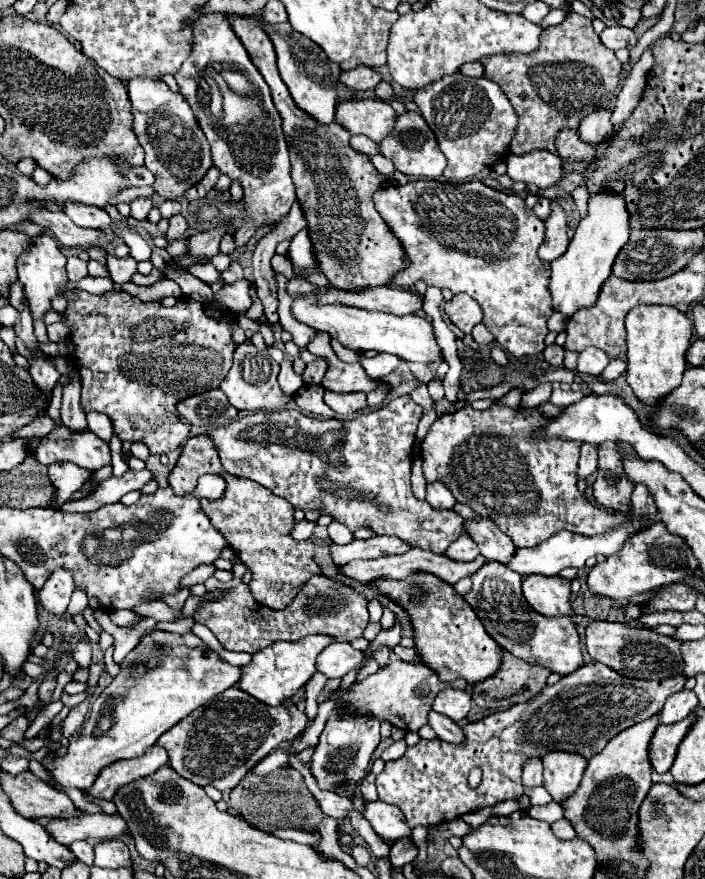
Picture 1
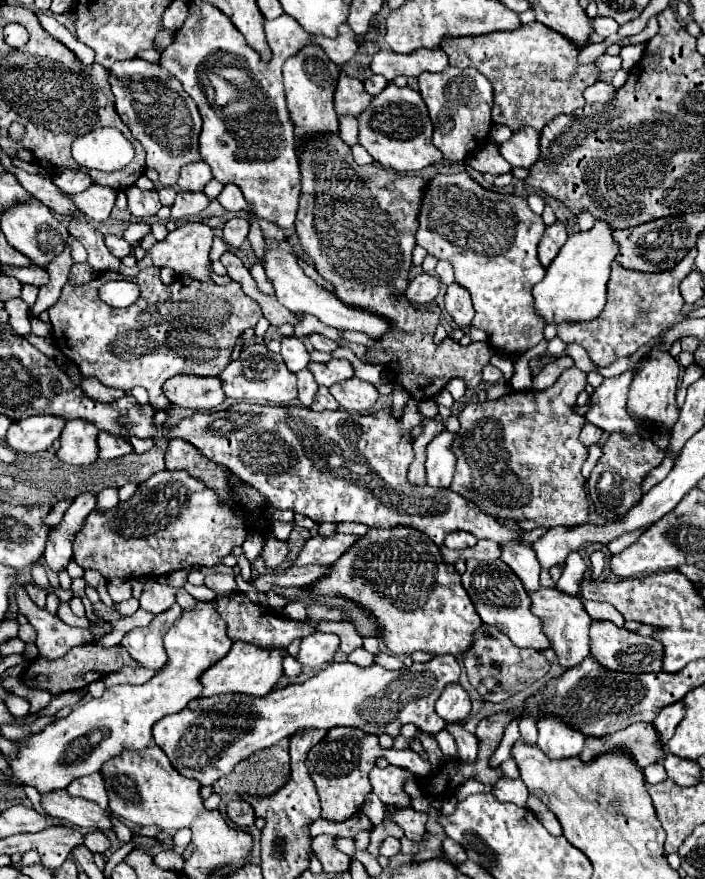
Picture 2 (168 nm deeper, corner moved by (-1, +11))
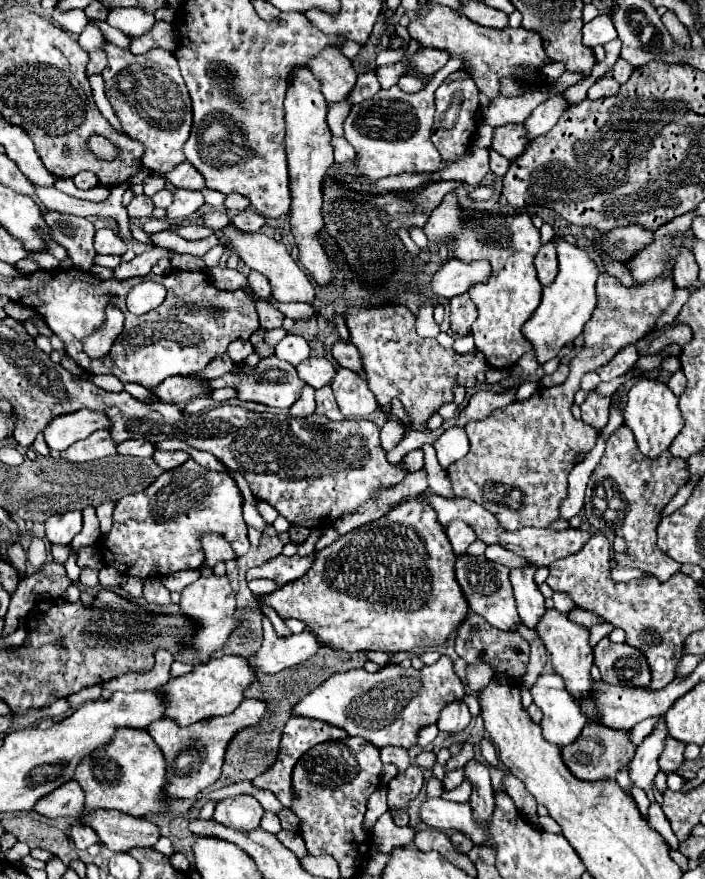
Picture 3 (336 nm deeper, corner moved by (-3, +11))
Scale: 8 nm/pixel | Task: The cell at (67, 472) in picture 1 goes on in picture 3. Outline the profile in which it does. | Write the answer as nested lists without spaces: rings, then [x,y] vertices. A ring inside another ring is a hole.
[[[97,430],[91,436],[71,444],[67,450],[61,452],[61,456],[69,462],[89,462],[89,460],[113,456],[115,446],[117,444],[111,442],[111,436],[107,434],[107,430]]]

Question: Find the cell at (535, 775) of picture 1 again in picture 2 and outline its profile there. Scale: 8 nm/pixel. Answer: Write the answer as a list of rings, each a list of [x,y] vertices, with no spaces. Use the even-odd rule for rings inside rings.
[[[525,714],[519,722],[519,730],[521,730],[521,738],[527,740],[527,742],[535,742],[537,740],[537,718],[531,716],[531,714]]]

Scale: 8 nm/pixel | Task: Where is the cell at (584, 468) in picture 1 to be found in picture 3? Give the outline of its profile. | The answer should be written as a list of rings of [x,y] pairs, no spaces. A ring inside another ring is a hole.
[[[589,392],[585,404],[581,404],[581,412],[583,412],[581,420],[591,428],[595,428],[597,432],[603,430],[609,420],[609,404],[611,398],[601,398],[595,392]]]

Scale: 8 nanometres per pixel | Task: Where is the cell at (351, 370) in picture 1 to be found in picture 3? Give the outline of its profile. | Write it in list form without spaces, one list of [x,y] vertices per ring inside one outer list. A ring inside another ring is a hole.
[[[307,358],[297,366],[299,378],[307,384],[311,384],[313,388],[321,388],[325,384],[331,382],[331,378],[335,378],[335,364],[327,358]]]

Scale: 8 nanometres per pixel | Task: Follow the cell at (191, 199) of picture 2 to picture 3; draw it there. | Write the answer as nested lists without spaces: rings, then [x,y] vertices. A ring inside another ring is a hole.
[[[175,190],[173,204],[167,208],[167,218],[177,220],[177,218],[187,218],[195,214],[201,206],[205,204],[201,192],[191,192],[191,190]]]

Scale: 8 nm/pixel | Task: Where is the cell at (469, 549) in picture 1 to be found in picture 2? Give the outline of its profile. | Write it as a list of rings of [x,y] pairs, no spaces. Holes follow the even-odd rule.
[[[451,532],[445,536],[443,546],[447,546],[449,550],[463,550],[463,548],[475,546],[475,542],[477,542],[477,538],[473,538],[473,534],[469,534],[469,532]]]

